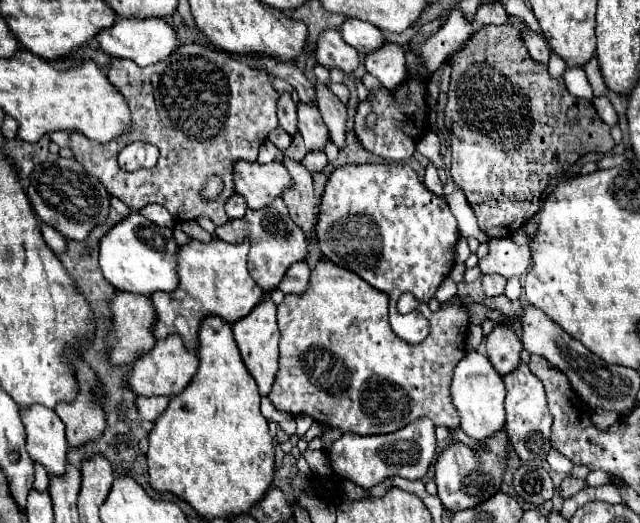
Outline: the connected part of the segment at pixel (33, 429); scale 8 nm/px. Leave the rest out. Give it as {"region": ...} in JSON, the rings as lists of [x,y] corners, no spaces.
{"region":[[[30,406],[20,410],[20,418],[26,430],[26,450],[32,460],[40,462],[48,474],[64,474],[68,442],[58,414],[46,406]]]}

